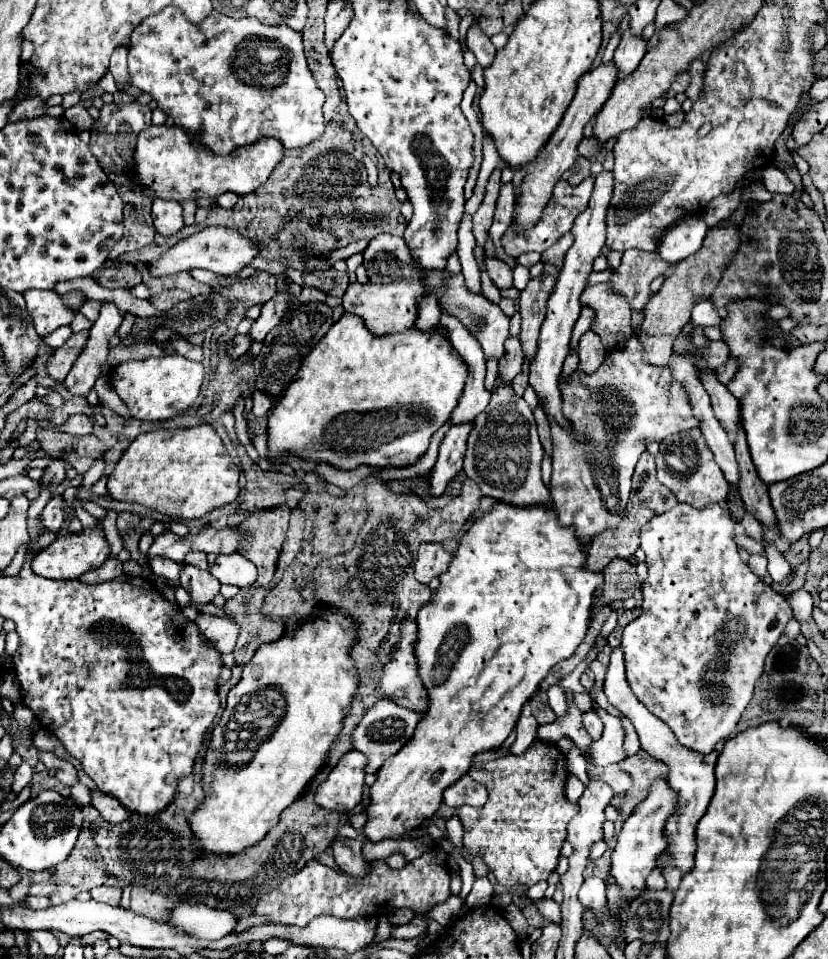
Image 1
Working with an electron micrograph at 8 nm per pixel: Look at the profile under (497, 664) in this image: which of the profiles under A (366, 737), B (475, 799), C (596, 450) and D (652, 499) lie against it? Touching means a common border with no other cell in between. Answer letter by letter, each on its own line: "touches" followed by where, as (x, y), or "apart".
A: touches (402, 746)
B: touches (451, 785)
C: touches (568, 526)
D: touches (584, 564)

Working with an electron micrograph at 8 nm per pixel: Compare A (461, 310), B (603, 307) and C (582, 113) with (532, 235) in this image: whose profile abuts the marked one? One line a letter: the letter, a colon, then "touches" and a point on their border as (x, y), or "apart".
A: apart
B: apart
C: touches (541, 215)

